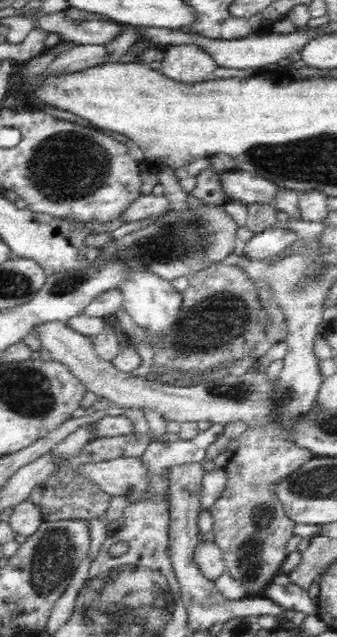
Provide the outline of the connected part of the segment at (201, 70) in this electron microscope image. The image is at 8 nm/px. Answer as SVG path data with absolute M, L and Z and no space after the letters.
M172 45L165 51L162 64L160 71L180 85L210 81L210 74L217 68L210 55L186 45Z

